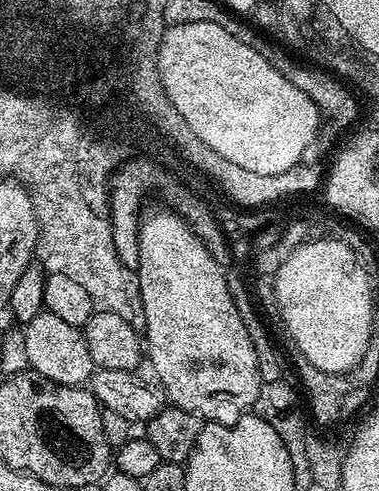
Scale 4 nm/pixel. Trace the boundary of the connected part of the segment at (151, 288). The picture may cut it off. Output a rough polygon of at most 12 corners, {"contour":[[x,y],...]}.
{"contour":[[182,214],[142,220],[145,355],[213,423],[263,380],[227,284]]}

